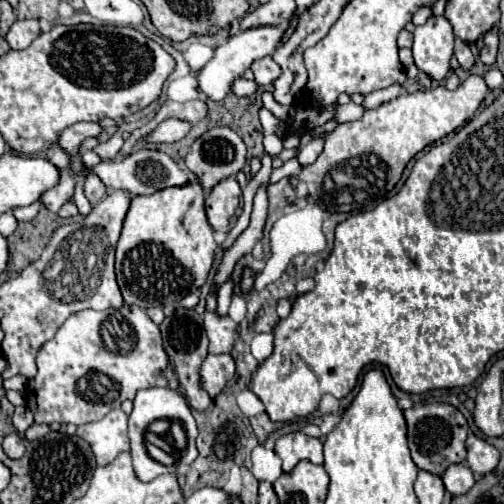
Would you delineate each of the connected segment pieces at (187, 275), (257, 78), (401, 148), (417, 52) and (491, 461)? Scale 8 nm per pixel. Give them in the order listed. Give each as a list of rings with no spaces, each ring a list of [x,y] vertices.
[[[198,178],[188,180],[184,186],[164,188],[150,196],[134,196],[116,246],[116,276],[124,302],[140,308],[168,306],[180,302],[184,296],[196,292],[206,284],[208,272],[212,270],[216,248],[218,244],[214,240],[214,230],[206,220],[204,188]]]
[[[272,56],[254,60],[254,64],[252,64],[250,68],[252,68],[252,72],[254,72],[254,82],[256,82],[260,88],[272,84],[272,82],[280,76],[280,66],[272,60]]]
[[[470,74],[454,92],[436,86],[426,92],[402,94],[380,108],[366,110],[360,120],[340,124],[326,138],[318,160],[302,166],[296,180],[306,182],[308,198],[322,204],[328,212],[370,210],[392,192],[414,154],[460,130],[474,116],[488,92],[484,78]]]
[[[430,16],[424,26],[414,30],[414,64],[432,80],[446,80],[454,48],[452,26],[444,16]]]
[[[474,434],[468,436],[466,440],[466,450],[468,450],[468,458],[466,458],[466,464],[468,468],[476,474],[476,476],[486,476],[490,472],[494,472],[494,468],[498,466],[498,450],[488,444],[486,440],[482,438],[476,438]]]

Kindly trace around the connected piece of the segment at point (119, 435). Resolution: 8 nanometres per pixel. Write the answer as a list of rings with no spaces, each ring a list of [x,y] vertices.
[[[112,410],[98,422],[78,426],[76,434],[90,444],[100,466],[112,462],[120,452],[130,450],[128,416],[122,410]]]

